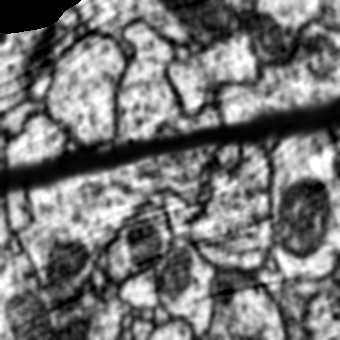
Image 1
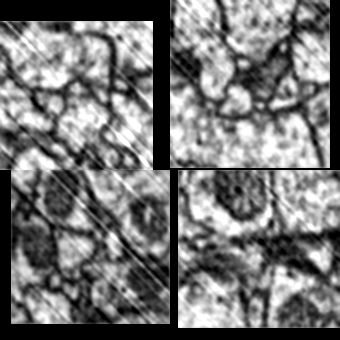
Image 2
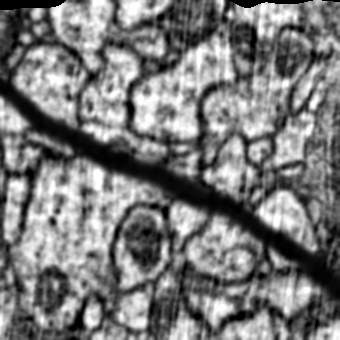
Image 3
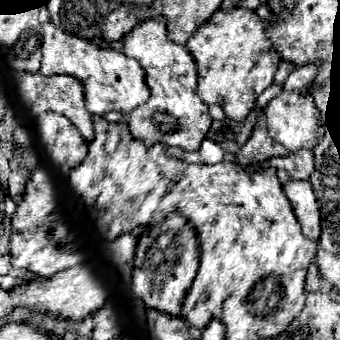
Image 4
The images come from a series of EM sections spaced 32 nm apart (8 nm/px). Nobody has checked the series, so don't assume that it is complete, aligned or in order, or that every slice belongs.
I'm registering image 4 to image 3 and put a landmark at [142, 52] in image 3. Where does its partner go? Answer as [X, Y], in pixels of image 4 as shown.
[128, 27]

